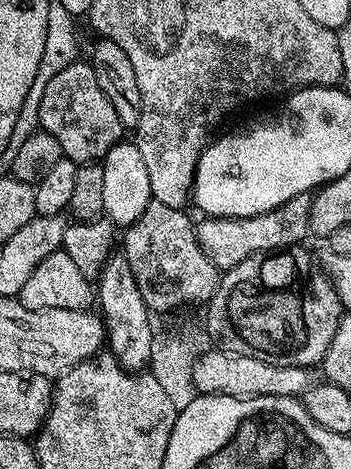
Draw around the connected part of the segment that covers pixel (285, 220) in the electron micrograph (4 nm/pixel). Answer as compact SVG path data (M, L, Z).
M311 194L293 196L293 200L285 200L285 204L269 212L248 218L204 217L204 222L200 221L197 226L201 248L220 271L226 272L254 254L262 254L265 250L286 250L300 245L304 241L303 237L311 230L312 199Z

